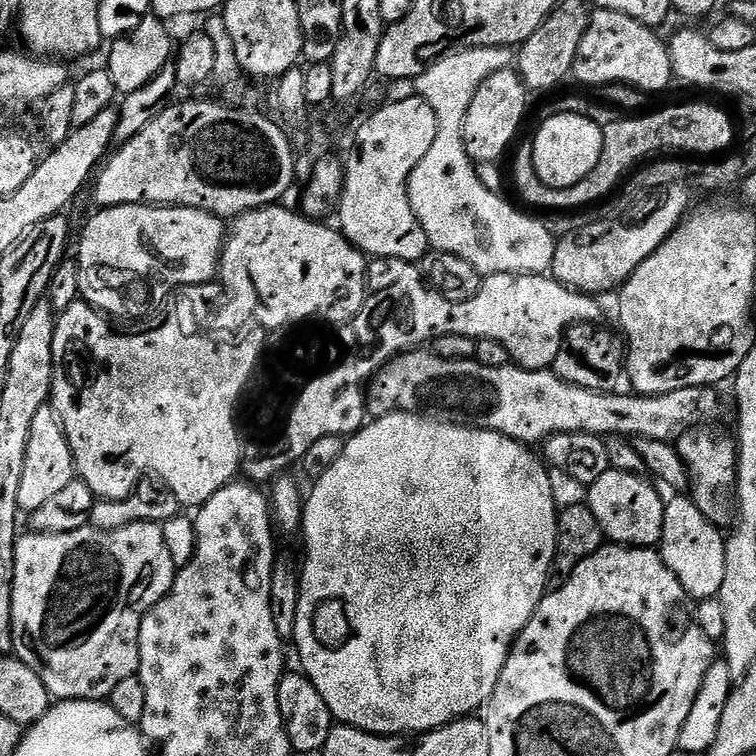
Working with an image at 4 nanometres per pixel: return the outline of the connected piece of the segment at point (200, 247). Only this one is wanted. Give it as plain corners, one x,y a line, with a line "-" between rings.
119,204
113,208
100,208
97,216
88,220
84,233
80,236
80,253
74,256
78,270
80,271
80,294
93,308
99,308
101,312
112,318
128,318
124,316
144,316
152,308
156,296
171,297
176,287
190,284
211,284
217,279
220,271
220,252
224,248
226,239
226,224
221,217
206,210
197,208
178,208
175,206
153,206
151,204

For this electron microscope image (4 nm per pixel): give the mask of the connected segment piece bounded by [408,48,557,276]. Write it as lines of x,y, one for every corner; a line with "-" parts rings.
466,48
433,60
421,76
415,77
415,95
421,96
434,110
438,134
430,150
408,179
410,210
422,226
429,245
435,251
458,254
466,258
481,274
517,272
531,276
545,275
554,262
557,237
540,220
527,211
519,212
503,200
503,195
486,190
476,173
476,164
466,154
462,138
462,122
466,110
478,94
478,86
498,70
513,63
510,48

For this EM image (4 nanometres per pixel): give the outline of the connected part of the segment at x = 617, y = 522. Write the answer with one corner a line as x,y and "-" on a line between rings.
609,470
602,474
602,478
598,478
598,482
587,485
587,490
587,506
594,510
598,526
602,526
605,537
611,543
630,548
656,548
659,545
666,500
660,497
661,489
651,479

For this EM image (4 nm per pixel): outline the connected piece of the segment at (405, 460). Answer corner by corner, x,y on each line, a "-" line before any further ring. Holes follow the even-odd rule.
395,412
389,416
382,416
365,423
359,432
347,437
342,458
326,470
326,474
315,477
312,493
307,493
304,502
304,523
302,525
302,537
304,536
304,569
299,569
300,597
298,598
298,622
296,623
296,634
294,645
296,652
300,655
299,667
303,675
326,698
326,706
330,706
330,714
333,721
349,728
357,728
363,732
375,732
390,736
403,736
405,734
423,734
431,732
433,728
441,728
443,724
451,724
454,720
463,720
479,713
488,703
488,699
494,694
494,686
502,674
502,666
506,662
508,652
520,631
530,622
534,610
540,604
540,600
549,591
548,575
553,575
554,561
556,559
556,521
558,509
554,502
554,494
550,494
550,478
548,468
542,463
541,457
536,456
535,451
529,450
518,440
511,440
509,436
503,436
497,432
484,432
481,428
463,428
457,424
444,424
441,420
427,420
425,416
415,416
409,412
-
448,644
452,648
472,648
472,664
448,664

